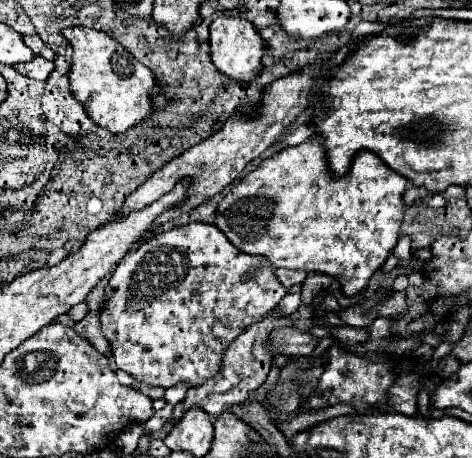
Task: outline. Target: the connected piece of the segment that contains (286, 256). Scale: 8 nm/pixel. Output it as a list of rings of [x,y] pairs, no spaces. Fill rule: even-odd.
[[[319,138],[285,148],[275,156],[261,162],[259,168],[249,172],[231,192],[219,202],[213,224],[245,254],[263,256],[275,268],[319,272],[339,280],[345,296],[359,294],[375,270],[385,262],[399,240],[399,224],[403,218],[403,192],[407,178],[383,164],[373,152],[359,152],[351,164],[351,170],[343,178],[331,176],[323,146]]]

